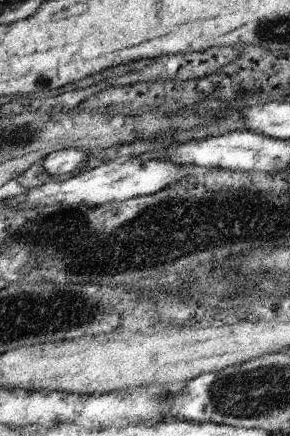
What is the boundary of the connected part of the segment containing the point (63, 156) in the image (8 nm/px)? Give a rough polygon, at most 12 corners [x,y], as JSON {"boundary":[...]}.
{"boundary":[[68,148],[49,153],[43,168],[60,179],[88,168],[90,151]]}

